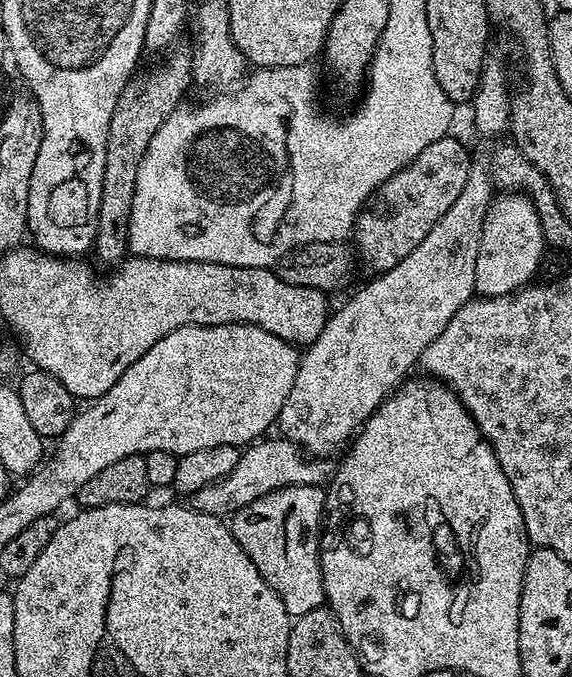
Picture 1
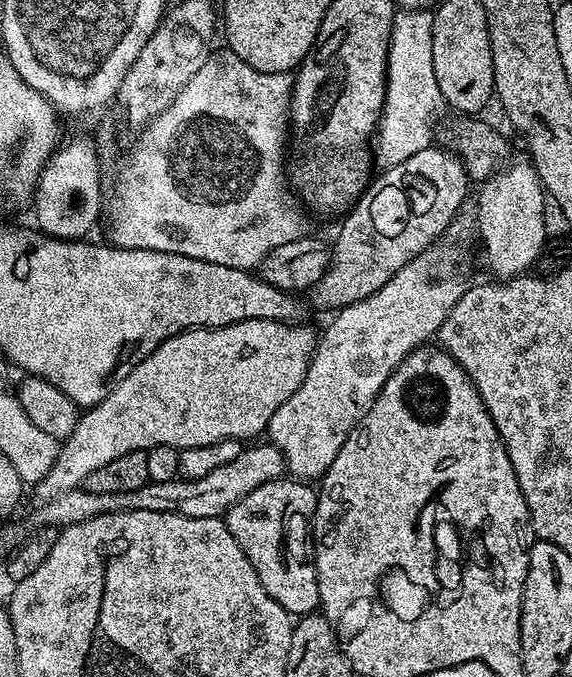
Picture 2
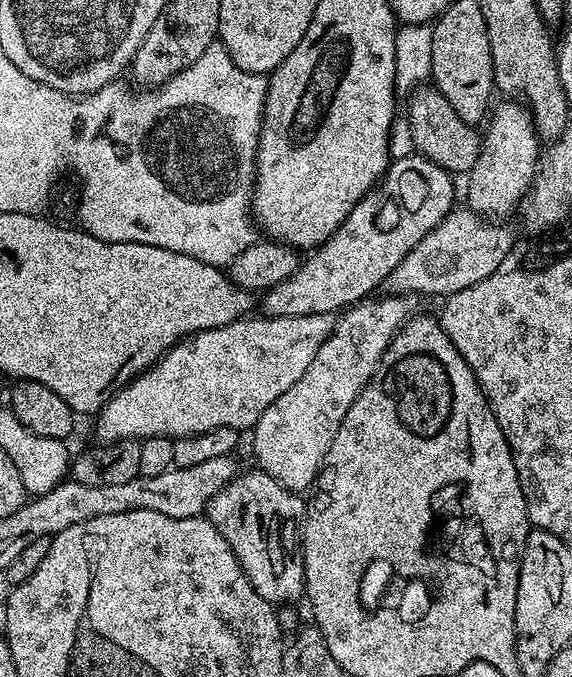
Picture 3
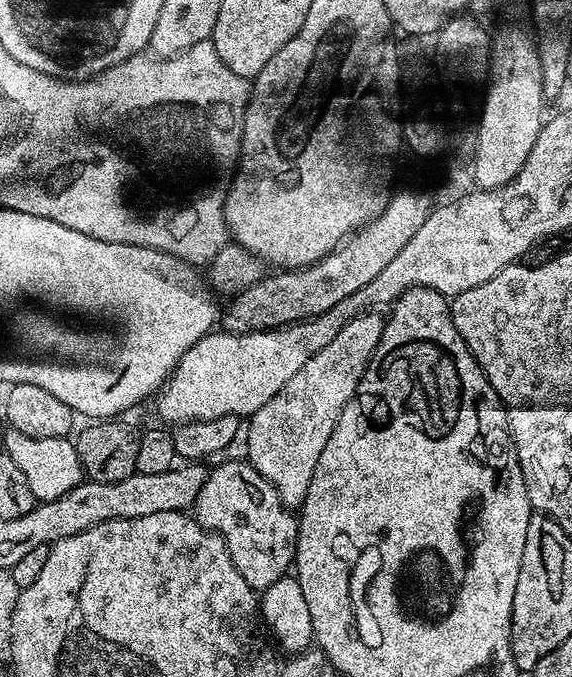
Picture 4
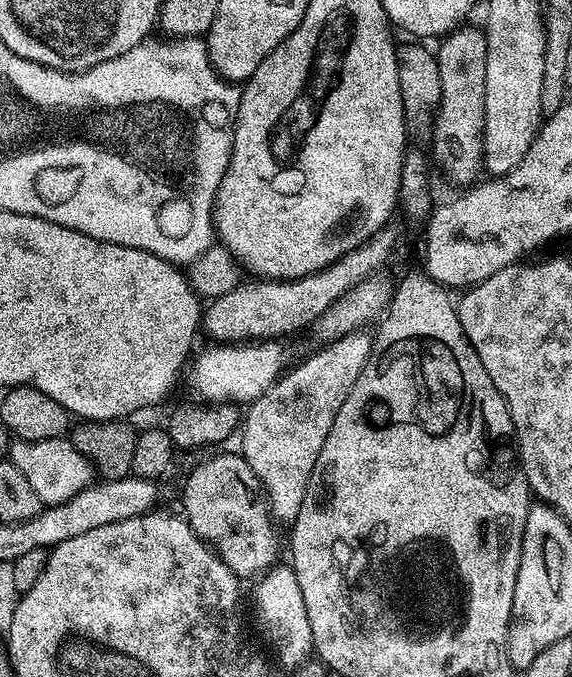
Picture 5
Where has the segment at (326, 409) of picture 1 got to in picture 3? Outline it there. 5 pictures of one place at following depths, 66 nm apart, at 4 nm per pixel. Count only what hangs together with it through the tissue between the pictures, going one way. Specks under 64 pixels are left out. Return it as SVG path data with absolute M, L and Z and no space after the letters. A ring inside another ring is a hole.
M385 295L384 300L369 299L361 302L345 311L336 321L336 328L322 342L318 354L314 354L314 362L310 362L310 370L282 394L282 398L274 398L270 406L258 418L256 427L251 429L252 452L256 455L259 467L266 473L273 476L283 488L289 492L307 493L316 483L316 475L320 467L324 465L326 454L338 434L338 428L346 418L346 414L362 390L376 375L381 367L384 354L392 345L392 339L399 334L404 326L404 321L409 319L408 300L403 295Z

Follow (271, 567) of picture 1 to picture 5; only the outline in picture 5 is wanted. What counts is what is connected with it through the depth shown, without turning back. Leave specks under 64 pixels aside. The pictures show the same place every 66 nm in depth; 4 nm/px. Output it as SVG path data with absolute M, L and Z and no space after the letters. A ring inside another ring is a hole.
M224 452L204 460L184 480L182 515L238 578L263 573L277 563L276 532L260 479L250 470L243 455Z

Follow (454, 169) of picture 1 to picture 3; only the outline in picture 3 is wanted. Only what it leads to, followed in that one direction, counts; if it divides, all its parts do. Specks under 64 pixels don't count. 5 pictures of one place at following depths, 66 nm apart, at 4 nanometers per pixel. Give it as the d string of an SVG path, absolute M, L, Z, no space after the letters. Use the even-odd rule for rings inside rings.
M413 154L392 160L377 188L356 204L354 210L342 222L340 229L325 244L315 249L309 255L312 257L309 260L307 257L299 271L286 278L286 282L278 282L278 286L263 293L265 313L268 316L305 316L327 312L340 314L367 301L375 293L372 291L375 288L379 289L395 267L452 211L454 207L452 199L456 196L452 180L454 180L453 173L430 162L425 156Z

